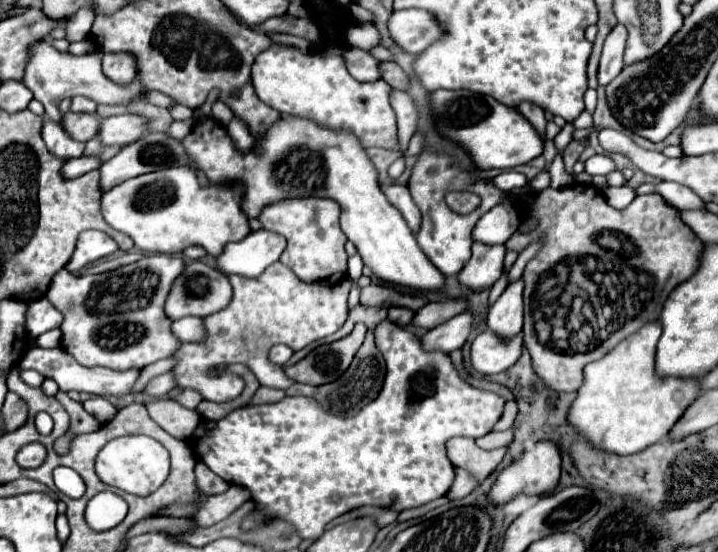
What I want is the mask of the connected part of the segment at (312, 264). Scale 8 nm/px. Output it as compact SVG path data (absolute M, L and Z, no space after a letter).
M285 198L263 206L257 220L265 230L285 236L287 248L281 254L281 262L291 268L299 280L333 286L347 274L347 252L343 246L348 239L340 227L340 213L340 206L329 198Z

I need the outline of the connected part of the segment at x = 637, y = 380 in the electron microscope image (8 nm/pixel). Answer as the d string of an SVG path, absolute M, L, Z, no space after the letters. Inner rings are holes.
M651 322L637 330L637 334L625 338L625 342L615 346L609 354L605 354L605 358L585 366L583 384L567 412L567 420L579 430L579 434L583 434L589 446L621 456L645 450L647 446L663 440L685 408L701 394L701 390L697 390L699 378L661 380L655 376L655 346L659 336L661 326ZM687 386L695 386L695 392L689 392L689 400Z

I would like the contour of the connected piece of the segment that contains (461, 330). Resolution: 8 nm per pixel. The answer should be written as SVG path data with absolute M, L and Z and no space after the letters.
M463 312L453 316L451 320L439 324L437 328L429 330L421 338L421 346L425 352L453 352L461 348L469 336L469 326L471 326L471 314Z

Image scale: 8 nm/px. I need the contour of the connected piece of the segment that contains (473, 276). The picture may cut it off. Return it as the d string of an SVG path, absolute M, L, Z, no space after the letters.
M473 244L473 256L459 272L459 284L471 292L489 290L503 274L505 246L481 246Z

